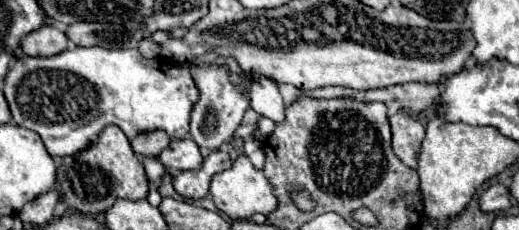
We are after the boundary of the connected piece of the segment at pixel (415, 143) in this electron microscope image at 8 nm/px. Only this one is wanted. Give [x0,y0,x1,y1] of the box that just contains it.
[390,108,426,168]

